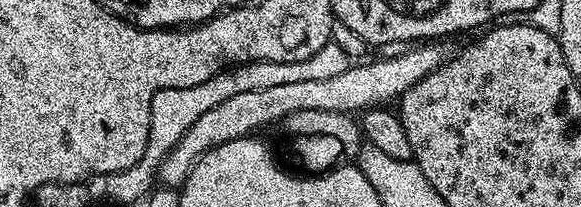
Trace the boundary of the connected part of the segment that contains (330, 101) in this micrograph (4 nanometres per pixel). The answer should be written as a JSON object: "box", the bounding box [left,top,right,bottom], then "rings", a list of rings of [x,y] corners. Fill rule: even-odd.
{"box":[158,43,449,187],"rings":[[[419,43],[408,53],[399,53],[396,57],[387,57],[384,61],[371,61],[368,65],[355,63],[329,79],[302,80],[298,83],[278,84],[277,87],[262,88],[261,91],[242,92],[231,99],[219,103],[211,111],[206,111],[188,130],[182,139],[172,147],[158,171],[158,180],[167,187],[182,186],[183,180],[191,173],[191,168],[204,157],[209,150],[221,143],[229,143],[238,137],[250,137],[266,125],[281,123],[295,111],[341,111],[352,115],[366,111],[384,103],[394,102],[402,97],[413,83],[425,79],[437,71],[448,60],[449,52],[443,43]]]}

